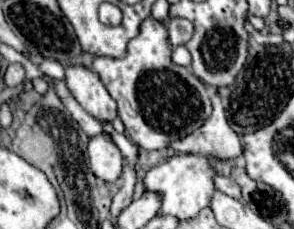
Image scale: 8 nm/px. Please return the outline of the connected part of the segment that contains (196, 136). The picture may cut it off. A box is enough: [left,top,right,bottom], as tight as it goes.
[172,99,244,161]

